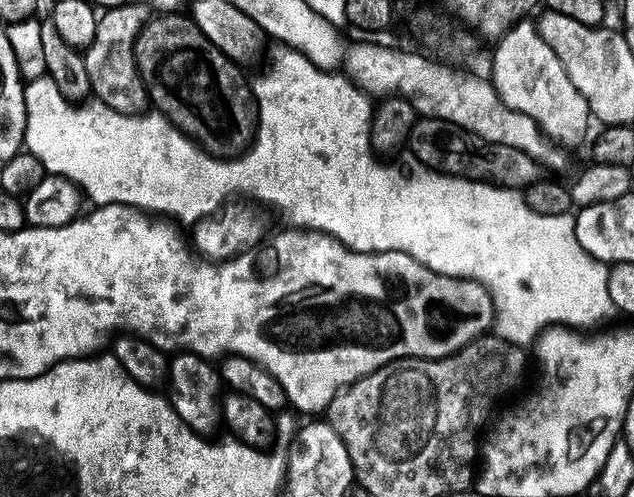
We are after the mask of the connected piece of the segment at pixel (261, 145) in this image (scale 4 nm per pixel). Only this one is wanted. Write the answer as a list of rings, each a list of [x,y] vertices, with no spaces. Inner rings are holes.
[[[284,49],[281,50],[280,55],[280,63],[276,69],[276,71],[268,71],[265,75],[260,75],[255,80],[254,78],[251,80],[250,83],[250,90],[252,92],[252,97],[254,100],[254,110],[256,112],[256,129],[252,137],[251,143],[248,144],[246,150],[235,156],[235,157],[217,157],[215,155],[211,155],[208,151],[204,150],[203,147],[200,146],[199,143],[196,142],[195,139],[189,139],[187,135],[183,135],[179,129],[177,129],[171,121],[165,115],[161,115],[159,113],[151,113],[152,115],[148,115],[149,113],[141,113],[138,115],[123,115],[122,113],[118,113],[114,109],[110,109],[106,104],[101,103],[99,101],[70,101],[68,96],[64,95],[59,89],[58,85],[54,83],[51,77],[48,74],[37,75],[36,78],[27,80],[25,89],[24,89],[24,100],[26,101],[26,133],[24,134],[24,147],[31,152],[34,157],[38,157],[38,161],[42,161],[42,165],[44,166],[45,172],[50,175],[62,175],[64,178],[69,179],[71,183],[75,183],[77,187],[80,188],[81,192],[85,196],[88,195],[93,200],[91,201],[93,204],[96,205],[103,205],[105,203],[124,203],[128,207],[138,207],[141,211],[145,213],[155,213],[157,216],[160,217],[167,217],[169,220],[177,221],[176,219],[181,219],[184,223],[190,223],[189,225],[195,224],[195,219],[200,219],[199,221],[207,220],[209,217],[217,214],[218,208],[221,206],[219,205],[220,202],[223,201],[224,198],[227,197],[228,194],[231,193],[232,190],[235,189],[236,186],[239,185],[242,190],[252,193],[253,197],[257,199],[258,202],[264,203],[269,199],[270,202],[273,203],[274,206],[280,210],[280,215],[282,218],[285,219],[287,226],[292,229],[307,229],[310,231],[322,231],[325,235],[332,235],[339,243],[343,243],[345,247],[350,248],[351,251],[401,251],[402,253],[406,253],[410,257],[414,257],[414,261],[418,261],[422,265],[426,265],[430,270],[437,271],[440,275],[449,275],[450,277],[454,277],[455,279],[474,279],[476,282],[481,283],[484,288],[488,291],[488,296],[492,298],[492,309],[494,312],[494,331],[499,338],[503,339],[504,342],[510,343],[513,345],[525,345],[524,343],[531,344],[533,340],[535,340],[536,336],[540,334],[541,331],[544,330],[545,327],[551,327],[553,325],[567,325],[573,329],[592,329],[588,327],[592,327],[595,323],[600,323],[603,321],[604,318],[607,317],[608,314],[614,311],[612,306],[612,302],[610,301],[610,289],[608,288],[608,269],[609,264],[604,263],[600,259],[595,259],[590,253],[586,253],[586,249],[582,249],[582,245],[578,241],[578,237],[576,236],[576,220],[573,218],[571,214],[566,215],[543,215],[542,213],[534,213],[534,209],[530,209],[526,205],[526,201],[524,200],[523,194],[519,190],[513,189],[511,187],[497,187],[495,183],[491,181],[481,181],[479,179],[466,179],[462,175],[450,175],[442,171],[433,171],[431,167],[425,167],[423,163],[416,161],[413,162],[413,167],[395,167],[392,163],[379,163],[376,160],[377,152],[374,150],[372,145],[372,116],[374,114],[374,103],[371,98],[362,90],[361,87],[357,87],[355,83],[352,82],[351,79],[348,78],[347,74],[341,73],[339,70],[336,69],[325,69],[322,67],[316,67],[315,64],[311,63],[305,55],[302,53],[298,53],[297,51],[291,49]]]

